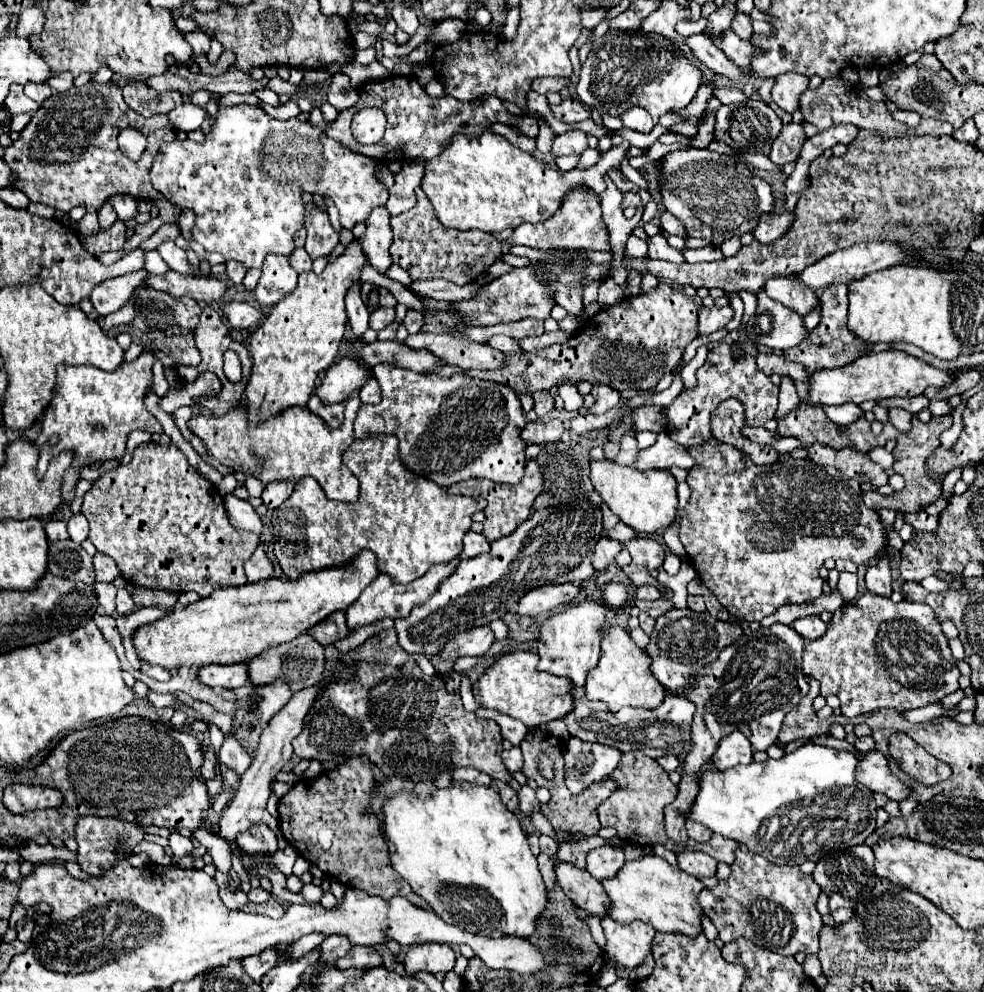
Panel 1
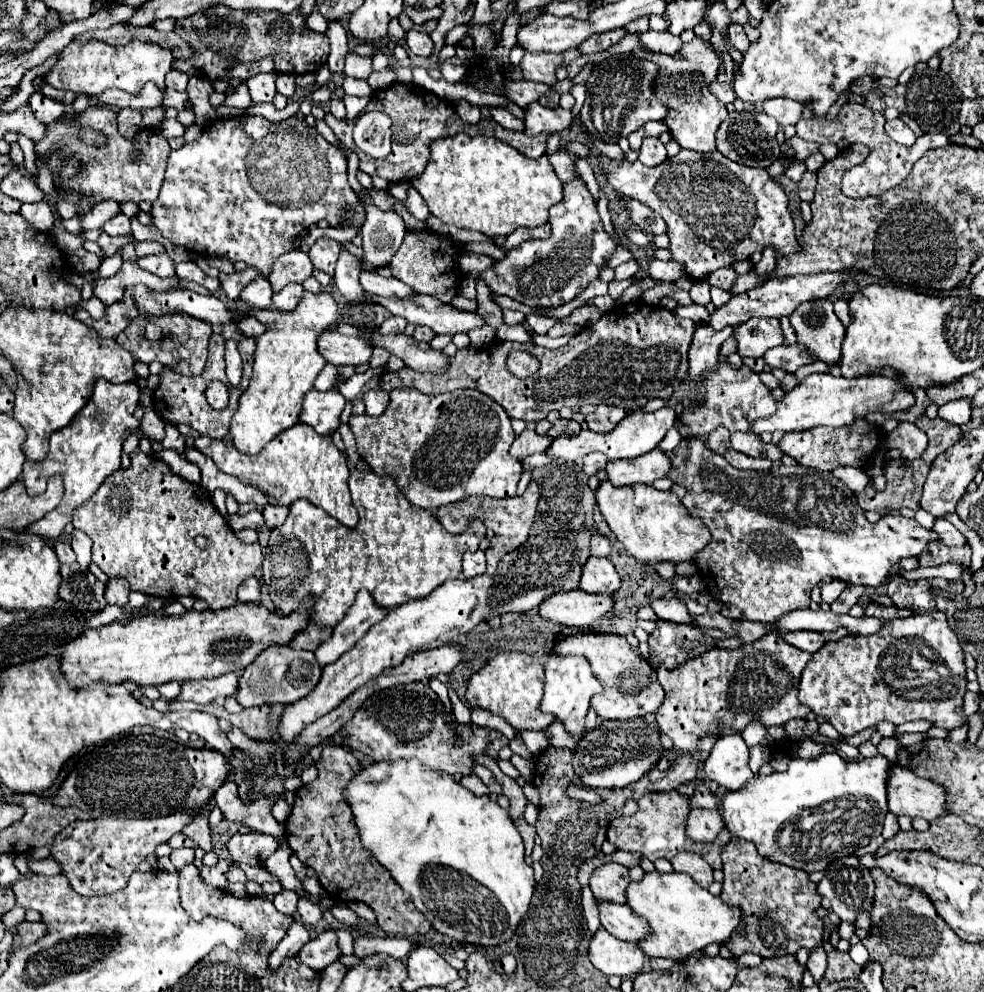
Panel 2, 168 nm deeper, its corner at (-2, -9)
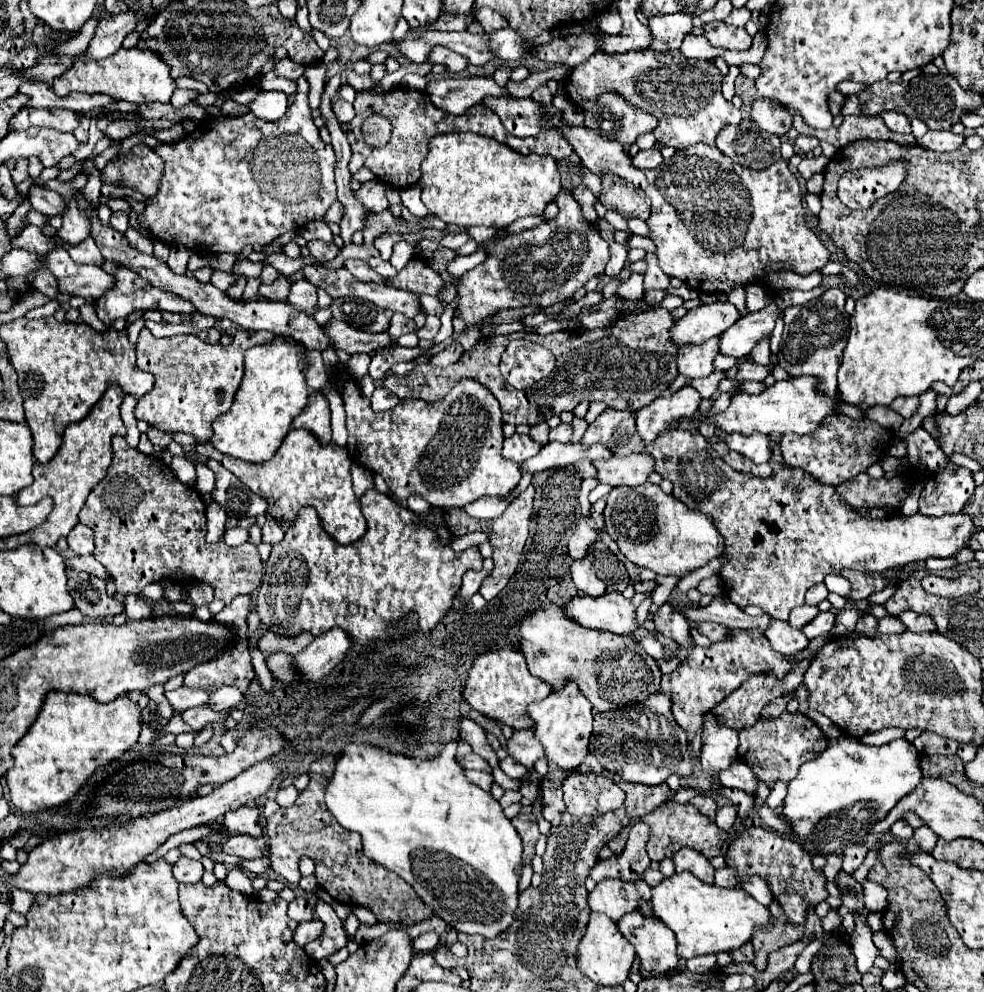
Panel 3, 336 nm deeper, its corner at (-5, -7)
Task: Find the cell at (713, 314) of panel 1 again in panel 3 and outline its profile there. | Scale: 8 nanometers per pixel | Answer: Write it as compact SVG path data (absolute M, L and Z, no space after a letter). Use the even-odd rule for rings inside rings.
M709 338L709 342L701 342L697 346L681 346L677 356L679 374L687 378L705 378L715 372L713 358L719 354L717 350L719 338Z

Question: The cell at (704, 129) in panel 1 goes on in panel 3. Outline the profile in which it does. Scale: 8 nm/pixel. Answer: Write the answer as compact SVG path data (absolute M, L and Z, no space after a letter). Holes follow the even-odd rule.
M653 48L647 50L635 50L635 52L625 52L625 54L593 54L587 62L575 66L565 82L565 92L569 96L569 100L573 104L577 104L581 110L591 110L597 102L597 98L601 96L601 92L605 90L615 90L621 96L625 96L625 100L629 100L633 106L651 112L653 116L657 116L659 124L655 128L655 136L661 144L665 146L673 146L673 148L687 148L693 144L715 144L715 136L719 134L719 130L727 124L737 124L741 122L741 112L739 108L735 108L731 102L727 102L723 98L721 90L721 80L723 74L717 70L715 64L711 64L709 60L703 58L685 58L679 50L671 50L671 52L657 52Z

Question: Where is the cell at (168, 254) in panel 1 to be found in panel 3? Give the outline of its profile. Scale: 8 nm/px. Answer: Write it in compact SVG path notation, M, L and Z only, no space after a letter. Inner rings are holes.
M213 270L213 274L211 274L211 284L225 292L229 286L235 284L235 276L233 276L233 274L227 274L227 272L223 272L223 270Z

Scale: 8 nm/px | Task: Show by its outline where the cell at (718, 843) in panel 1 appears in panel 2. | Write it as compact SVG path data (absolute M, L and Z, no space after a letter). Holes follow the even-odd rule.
M676 790L662 792L662 794L646 794L646 796L642 796L642 800L638 804L640 804L640 810L634 816L620 816L610 822L606 836L618 850L640 852L644 858L648 858L652 862L658 858L670 860L672 856L676 856L676 852L690 850L690 852L696 852L698 856L702 856L712 868L722 868L720 852L730 842L730 832L724 828L718 834L718 838L710 844L694 842L692 838L688 838L686 836L686 818L688 818L690 806L688 806L686 796L678 794Z

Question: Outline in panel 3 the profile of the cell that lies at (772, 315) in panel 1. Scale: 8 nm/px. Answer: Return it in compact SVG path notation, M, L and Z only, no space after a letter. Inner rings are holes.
M775 302L765 306L759 312L749 312L741 320L737 320L725 334L721 334L719 350L727 356L745 358L753 346L757 346L763 338L769 338L775 328L775 318L779 310Z

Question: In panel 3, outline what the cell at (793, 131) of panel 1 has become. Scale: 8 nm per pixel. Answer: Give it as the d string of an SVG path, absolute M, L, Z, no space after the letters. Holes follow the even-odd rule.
M797 136L795 138L795 144L801 148L801 152L813 152L813 150L819 150L819 140L813 138L813 136Z

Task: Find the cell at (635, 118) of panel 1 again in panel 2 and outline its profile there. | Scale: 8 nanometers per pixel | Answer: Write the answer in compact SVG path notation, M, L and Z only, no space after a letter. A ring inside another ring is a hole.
M646 138L642 142L642 148L640 148L640 156L638 160L646 166L658 166L666 160L666 148L664 144L658 140L658 138Z

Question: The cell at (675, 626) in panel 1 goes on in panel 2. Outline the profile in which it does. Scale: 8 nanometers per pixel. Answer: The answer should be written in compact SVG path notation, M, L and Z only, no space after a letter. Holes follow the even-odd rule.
M658 620L656 630L648 638L650 664L674 670L690 656L698 656L716 646L714 638L706 638L694 624L670 624Z

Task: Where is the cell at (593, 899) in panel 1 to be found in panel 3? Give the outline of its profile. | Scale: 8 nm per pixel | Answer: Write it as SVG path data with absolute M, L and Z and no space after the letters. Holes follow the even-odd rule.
M639 910L625 914L617 920L617 928L627 942L631 942L641 958L645 970L651 972L671 972L677 968L675 936L659 918L649 918Z

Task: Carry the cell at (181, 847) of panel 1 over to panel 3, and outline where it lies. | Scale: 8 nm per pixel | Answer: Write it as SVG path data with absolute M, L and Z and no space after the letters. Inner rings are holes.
M181 856L175 864L173 864L173 876L177 878L177 882L183 884L193 884L199 882L203 876L203 864L199 860Z

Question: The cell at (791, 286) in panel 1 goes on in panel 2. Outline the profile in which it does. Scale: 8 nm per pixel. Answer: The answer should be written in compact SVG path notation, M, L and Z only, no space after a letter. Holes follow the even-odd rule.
M830 298L800 304L794 314L790 314L790 326L796 332L798 344L810 352L810 356L828 366L840 362L840 346L846 328L838 320Z

